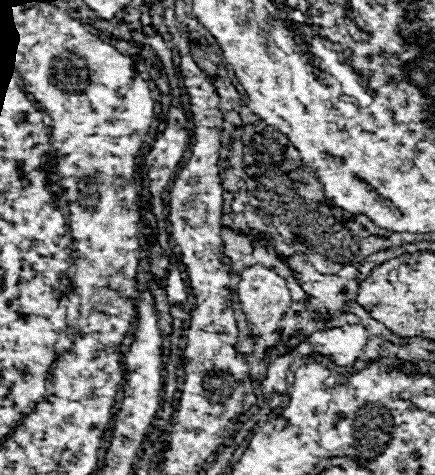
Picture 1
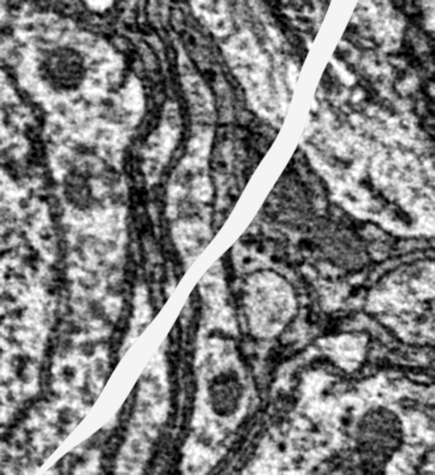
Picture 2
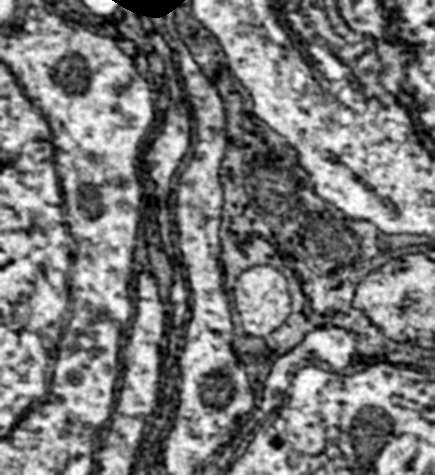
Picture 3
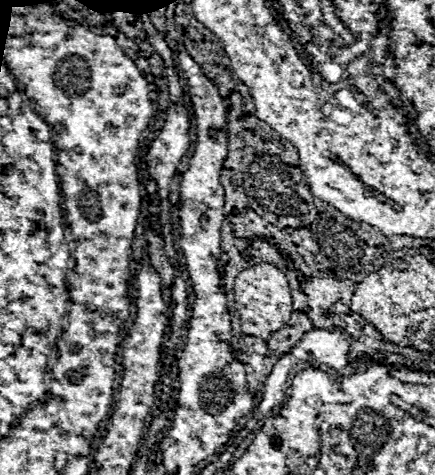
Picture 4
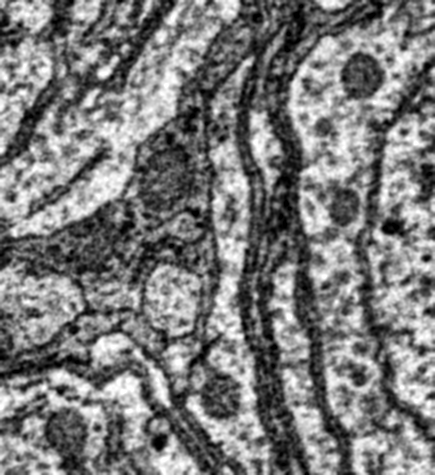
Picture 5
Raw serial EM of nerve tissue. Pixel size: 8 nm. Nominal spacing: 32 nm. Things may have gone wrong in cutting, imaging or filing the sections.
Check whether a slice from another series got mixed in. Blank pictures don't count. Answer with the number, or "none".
none

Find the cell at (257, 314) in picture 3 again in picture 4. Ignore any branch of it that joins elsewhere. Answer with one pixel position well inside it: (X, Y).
(263, 299)

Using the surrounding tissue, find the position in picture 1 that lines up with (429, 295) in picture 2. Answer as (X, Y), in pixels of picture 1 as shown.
(419, 288)

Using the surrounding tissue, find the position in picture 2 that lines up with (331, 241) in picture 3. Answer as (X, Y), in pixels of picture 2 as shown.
(339, 247)

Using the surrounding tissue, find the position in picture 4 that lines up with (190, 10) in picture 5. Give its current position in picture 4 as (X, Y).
(244, 10)

